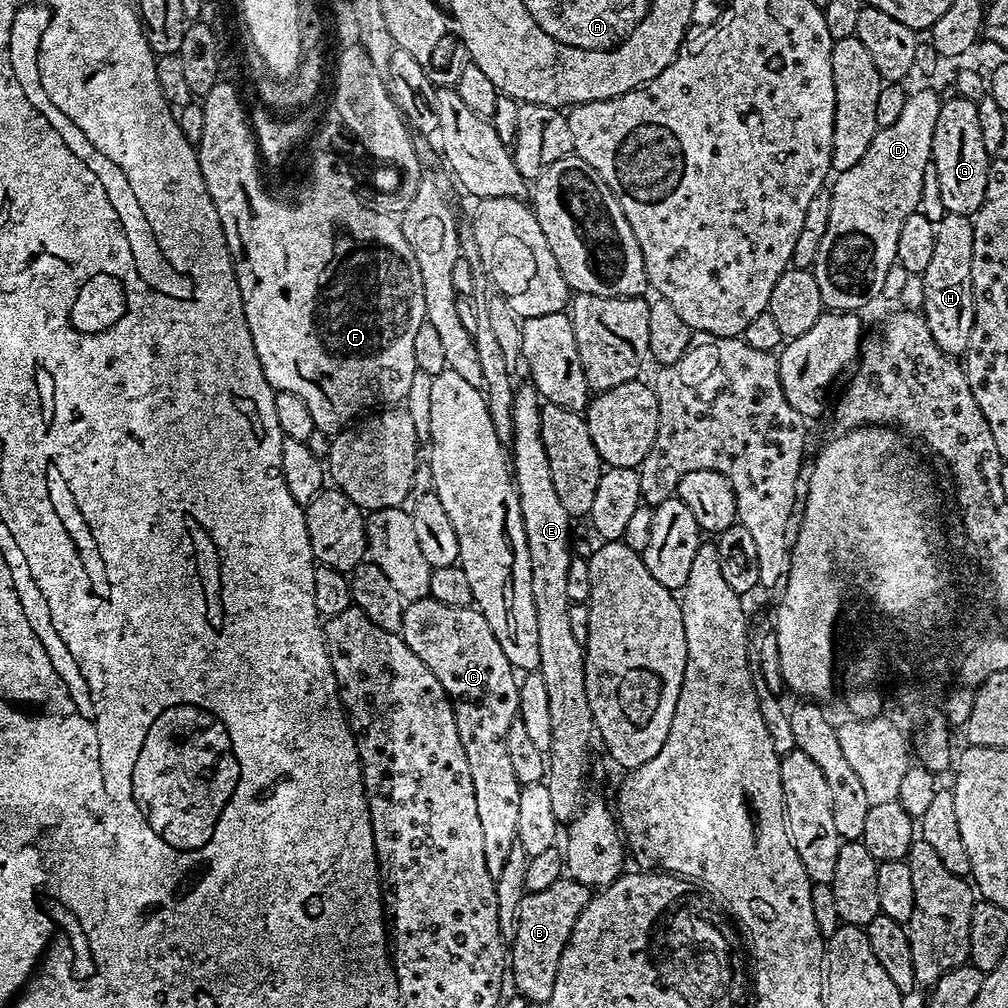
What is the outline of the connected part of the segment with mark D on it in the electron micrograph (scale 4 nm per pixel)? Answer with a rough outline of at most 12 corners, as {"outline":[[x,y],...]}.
{"outline":[[944,84],[907,89],[862,158],[831,181],[814,271],[864,304],[921,211]]}

